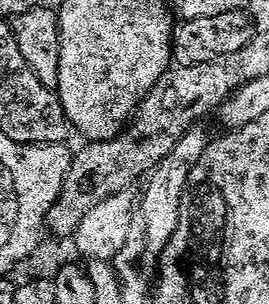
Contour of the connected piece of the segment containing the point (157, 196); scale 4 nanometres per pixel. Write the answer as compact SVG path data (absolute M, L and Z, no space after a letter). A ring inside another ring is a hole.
M195 125L179 141L175 141L175 149L159 161L159 165L149 172L145 182L145 193L139 199L139 219L145 225L145 254L143 263L146 268L158 266L159 260L165 254L165 247L171 241L175 229L179 225L179 213L181 212L181 198L185 196L187 177L191 169L195 169L195 161L203 157L203 149L207 142L204 126Z

